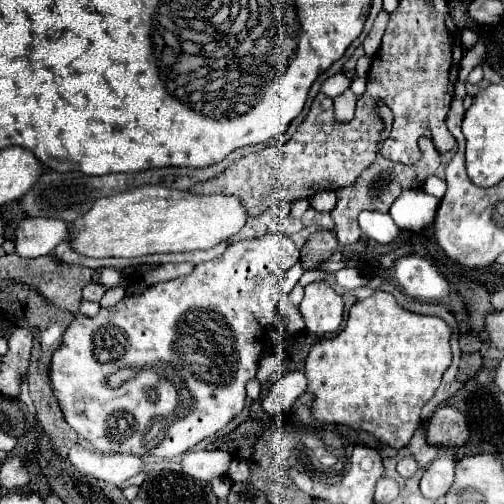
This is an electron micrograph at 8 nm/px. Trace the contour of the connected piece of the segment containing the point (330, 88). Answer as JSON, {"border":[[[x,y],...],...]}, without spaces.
{"border":[[[339,72],[339,74],[335,74],[335,76],[331,76],[331,78],[327,78],[327,80],[323,82],[321,92],[323,92],[325,96],[329,96],[329,98],[335,98],[335,96],[343,94],[347,88],[349,88],[349,78]]]}

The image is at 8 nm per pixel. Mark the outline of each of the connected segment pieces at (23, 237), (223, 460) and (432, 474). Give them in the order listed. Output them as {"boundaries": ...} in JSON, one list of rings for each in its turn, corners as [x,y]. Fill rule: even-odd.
{"boundaries":[[[[25,218],[15,232],[15,248],[23,258],[51,254],[55,246],[69,240],[71,224],[57,218]]],[[[197,450],[197,452],[187,452],[183,456],[183,472],[199,478],[199,480],[213,480],[217,476],[225,476],[231,464],[231,454],[223,450]]],[[[439,456],[425,470],[421,480],[421,492],[425,498],[437,500],[449,492],[455,480],[455,460],[449,456]]]]}

